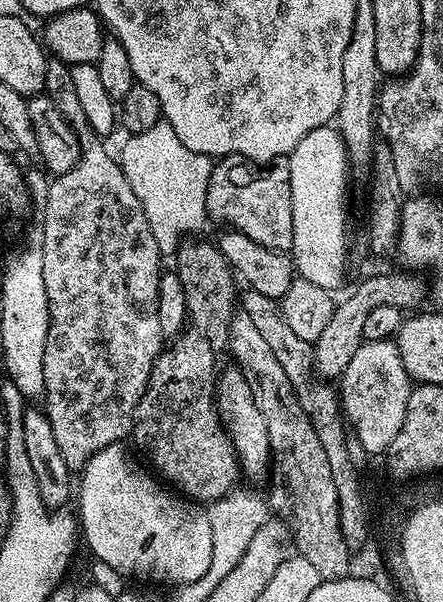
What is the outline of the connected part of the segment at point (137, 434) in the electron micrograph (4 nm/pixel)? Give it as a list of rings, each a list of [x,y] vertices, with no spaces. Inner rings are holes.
[[[200,240],[181,242],[174,255],[174,272],[180,282],[189,281],[188,270],[200,278],[200,283],[189,281],[184,287],[187,323],[154,360],[146,392],[132,417],[130,438],[152,461],[151,469],[169,487],[197,504],[209,504],[237,489],[236,481],[242,478],[236,449],[216,408],[216,383],[222,373],[220,361],[224,354],[226,358],[230,346],[228,330],[238,309],[238,279],[219,245],[196,241]],[[216,274],[220,282],[216,282]]]

